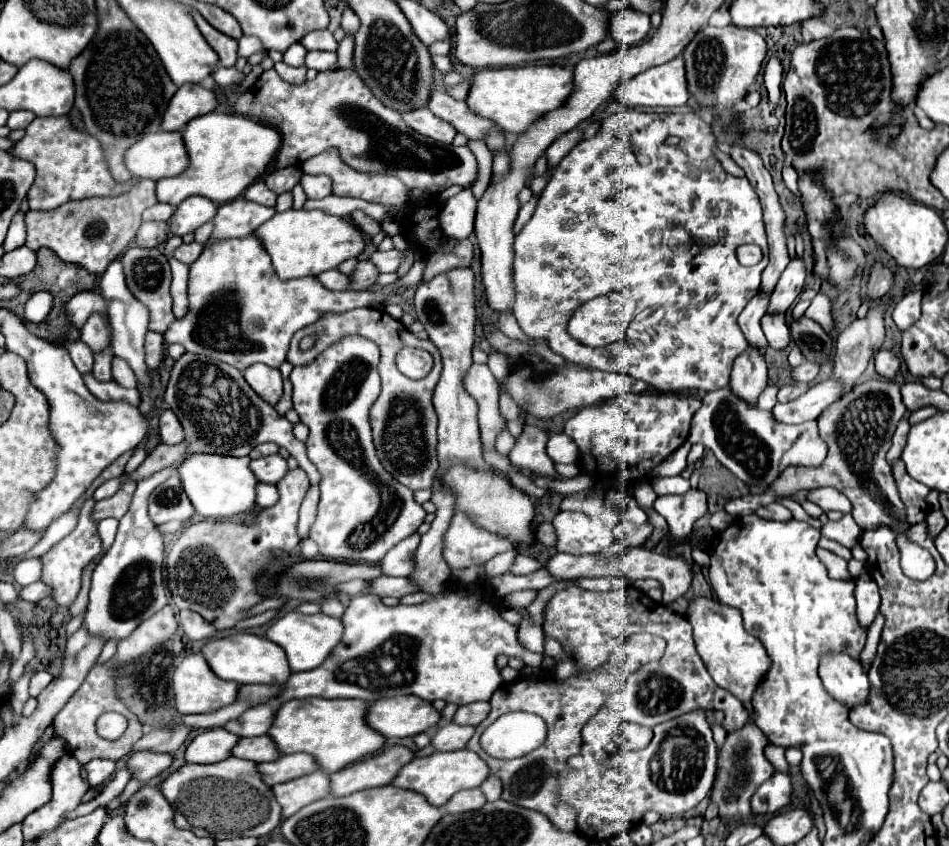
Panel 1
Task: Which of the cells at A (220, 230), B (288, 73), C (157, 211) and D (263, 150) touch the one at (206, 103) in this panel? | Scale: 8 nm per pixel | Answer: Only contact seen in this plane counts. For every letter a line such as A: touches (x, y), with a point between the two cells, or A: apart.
A: apart
B: apart
C: apart
D: touches (194, 118)

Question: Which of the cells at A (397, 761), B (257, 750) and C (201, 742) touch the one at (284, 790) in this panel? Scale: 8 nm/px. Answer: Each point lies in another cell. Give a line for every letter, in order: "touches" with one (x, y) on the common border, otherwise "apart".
A: touches (329, 786)
B: apart
C: apart

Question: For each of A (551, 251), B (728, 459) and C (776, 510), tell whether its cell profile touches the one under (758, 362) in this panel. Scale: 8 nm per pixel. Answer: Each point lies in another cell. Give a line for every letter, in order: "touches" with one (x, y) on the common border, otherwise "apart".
A: touches (732, 364)
B: touches (740, 397)
C: apart

